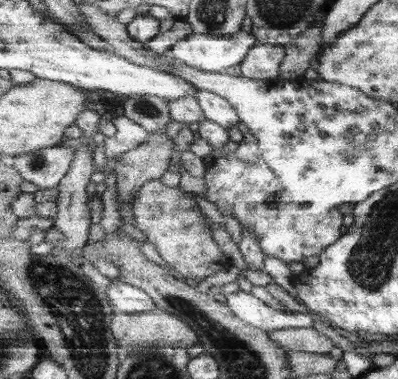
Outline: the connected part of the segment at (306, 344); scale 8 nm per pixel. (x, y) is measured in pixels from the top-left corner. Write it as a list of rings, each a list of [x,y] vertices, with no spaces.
[[[280,329],[269,331],[271,338],[278,343],[278,345],[283,346],[287,350],[298,350],[305,351],[313,354],[328,354],[334,347],[336,343],[318,333],[316,329]]]

